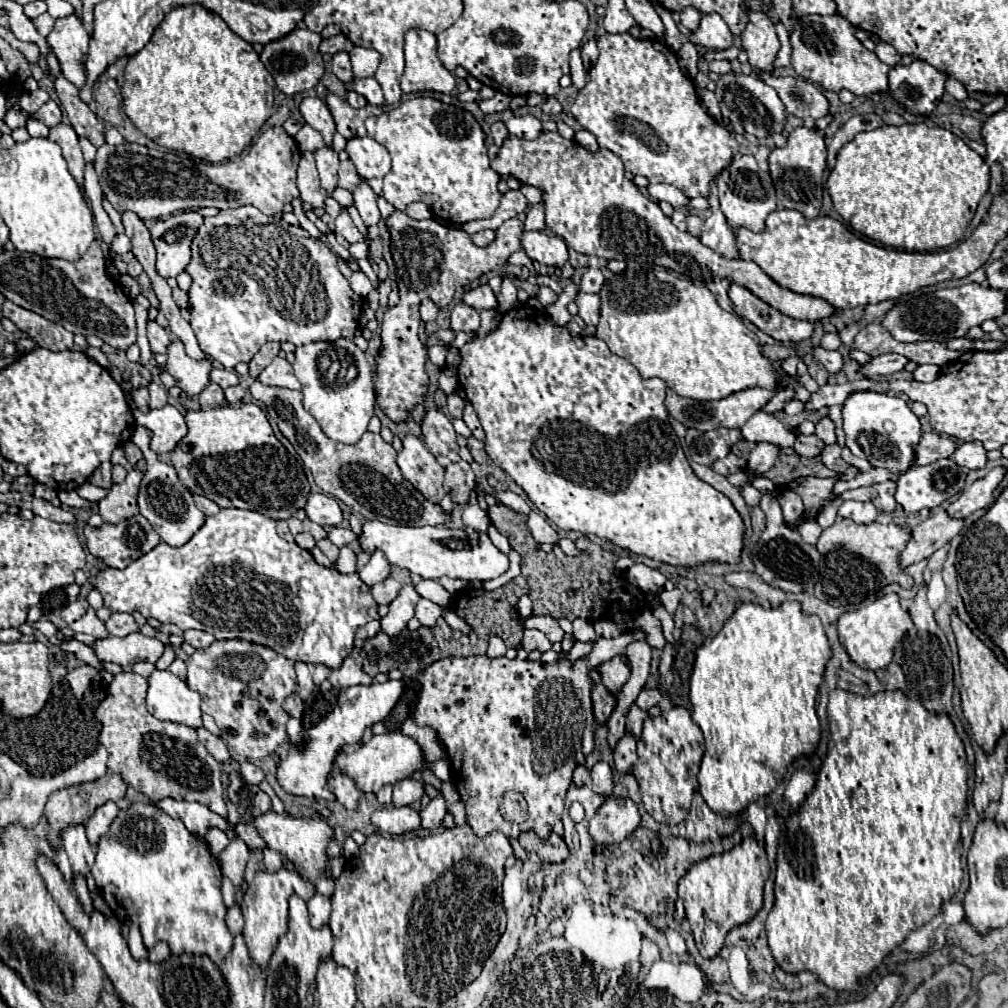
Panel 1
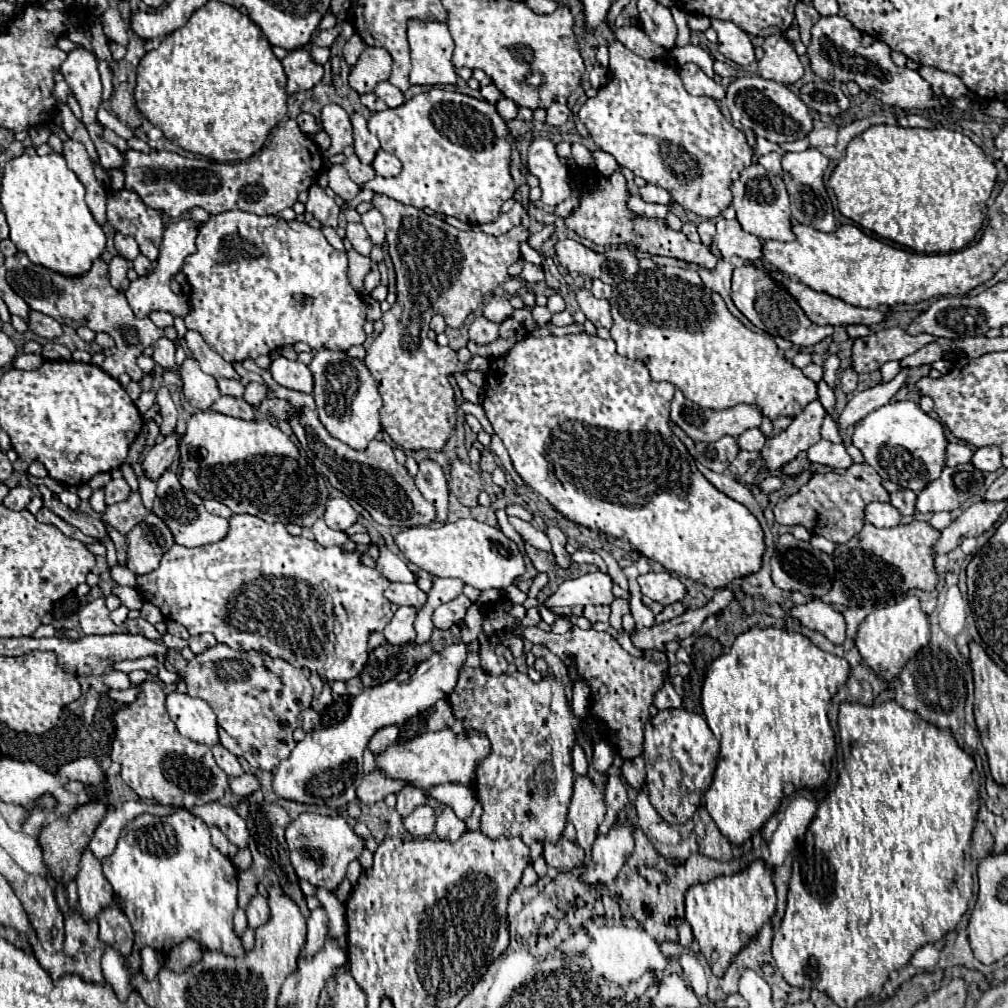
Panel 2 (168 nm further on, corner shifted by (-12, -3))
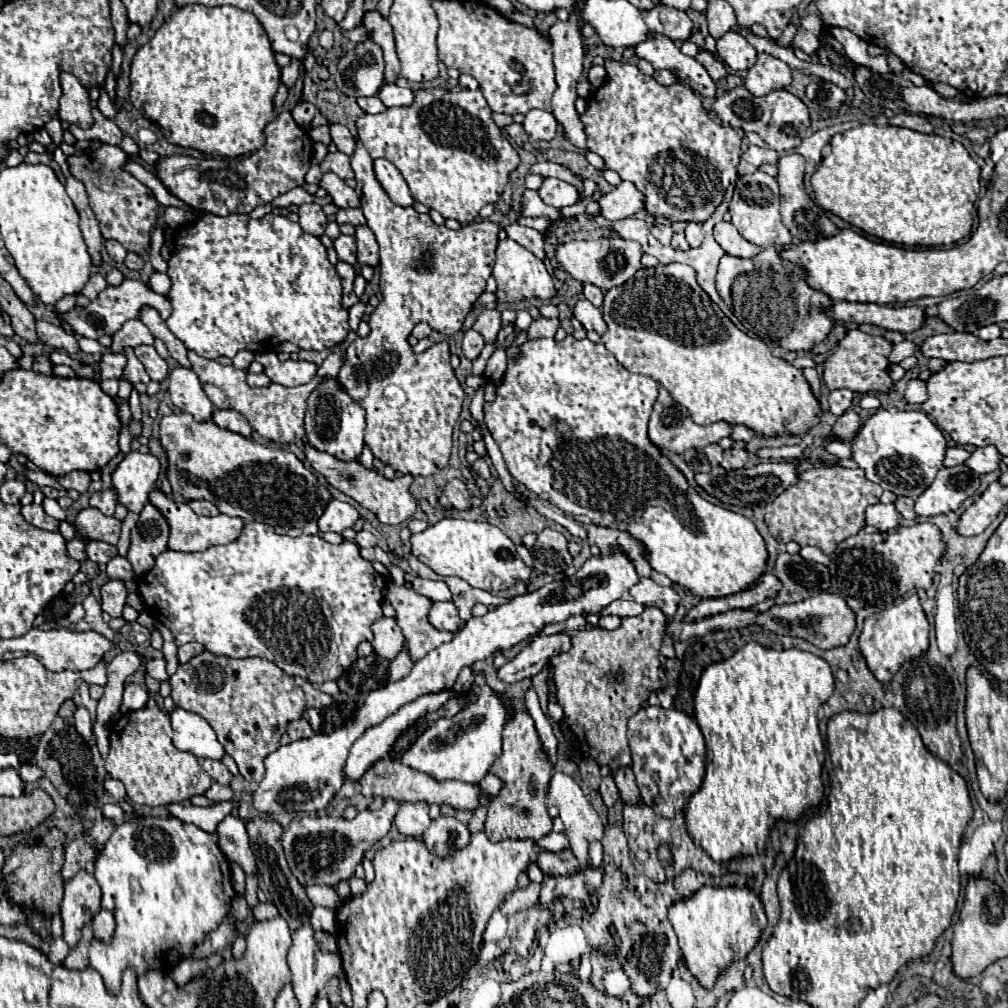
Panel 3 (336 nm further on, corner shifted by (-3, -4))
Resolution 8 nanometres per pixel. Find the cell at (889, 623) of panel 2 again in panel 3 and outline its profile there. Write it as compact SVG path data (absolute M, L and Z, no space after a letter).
M910 594L897 602L888 610L882 610L878 614L872 614L864 620L864 628L860 634L860 652L870 668L870 672L880 682L888 682L896 670L906 662L922 652L928 650L928 620L924 616L924 610L920 606L920 600L916 594Z

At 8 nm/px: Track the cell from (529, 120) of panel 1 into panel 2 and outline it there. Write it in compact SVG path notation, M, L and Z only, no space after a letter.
M537 137L529 147L529 171L531 175L539 177L545 205L559 205L571 195L569 171L565 165L559 163L555 153L555 143L547 137Z

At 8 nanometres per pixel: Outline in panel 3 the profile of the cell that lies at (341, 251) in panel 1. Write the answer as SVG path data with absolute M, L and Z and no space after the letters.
M316 202L302 204L298 208L298 216L300 216L300 226L302 226L304 232L314 234L314 236L322 236L324 234L328 220L326 220L326 214L324 214L320 204L316 204Z

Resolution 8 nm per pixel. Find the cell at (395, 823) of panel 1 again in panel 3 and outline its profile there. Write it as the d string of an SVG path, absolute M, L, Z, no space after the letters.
M404 802L394 818L394 824L400 830L400 834L414 836L414 838L422 836L430 826L430 822L432 820L428 816L428 804L424 802L414 802L414 804Z

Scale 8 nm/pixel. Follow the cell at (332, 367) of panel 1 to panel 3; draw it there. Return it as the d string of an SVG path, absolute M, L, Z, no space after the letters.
M332 376L332 380L322 380L314 392L308 398L308 410L306 410L306 440L322 452L328 452L340 460L358 460L360 452L364 448L364 408L356 400L340 388L340 380Z

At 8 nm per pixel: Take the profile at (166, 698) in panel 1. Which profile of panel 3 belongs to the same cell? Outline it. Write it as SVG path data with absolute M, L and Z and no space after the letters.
M174 708L170 712L174 736L172 742L178 750L186 750L198 758L212 758L220 760L224 756L224 748L218 742L210 724L194 712L184 708Z

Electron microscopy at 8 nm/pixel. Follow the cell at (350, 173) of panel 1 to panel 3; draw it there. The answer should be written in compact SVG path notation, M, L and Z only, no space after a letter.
M328 152L328 156L322 160L320 168L322 168L322 172L334 172L334 174L338 174L344 180L354 178L354 172L350 168L350 158L346 154L342 154L342 152L334 152L334 154Z

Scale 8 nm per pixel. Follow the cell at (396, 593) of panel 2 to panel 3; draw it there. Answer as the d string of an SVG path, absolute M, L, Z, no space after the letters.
M388 584L384 588L384 598L396 610L396 622L404 632L412 660L426 656L430 650L448 640L446 632L432 628L428 622L428 608L432 602L416 594L410 586Z

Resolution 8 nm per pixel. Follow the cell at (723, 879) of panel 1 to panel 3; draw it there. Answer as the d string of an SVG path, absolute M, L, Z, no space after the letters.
M704 886L694 896L676 902L668 910L668 918L678 936L688 970L704 988L712 988L718 974L732 960L746 958L766 928L766 912L760 896L748 886Z

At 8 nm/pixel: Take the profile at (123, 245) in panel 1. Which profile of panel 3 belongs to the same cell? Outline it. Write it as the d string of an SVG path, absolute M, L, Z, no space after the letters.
M106 240L104 246L106 246L106 250L108 250L108 254L110 254L110 258L112 258L114 262L122 262L122 260L124 260L126 250L124 250L124 246L122 246L120 242L116 242L116 240Z

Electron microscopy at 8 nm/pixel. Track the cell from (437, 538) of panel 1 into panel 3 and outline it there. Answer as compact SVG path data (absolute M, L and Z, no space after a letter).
M444 518L424 532L410 536L412 554L432 568L440 576L458 576L466 580L472 588L486 592L508 590L516 582L526 582L530 578L530 568L518 556L512 540L496 526L488 522L468 522L460 518Z

